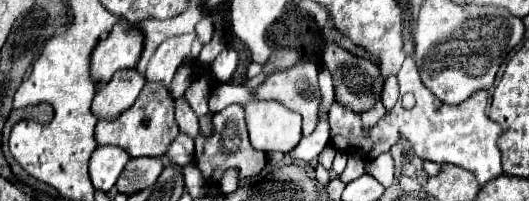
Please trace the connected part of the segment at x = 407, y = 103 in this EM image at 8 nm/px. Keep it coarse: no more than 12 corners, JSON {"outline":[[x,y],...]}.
{"outline":[[402,64],[400,98],[374,128],[338,104],[330,144],[374,160],[406,138],[422,160],[502,174],[488,90],[456,106]]}

